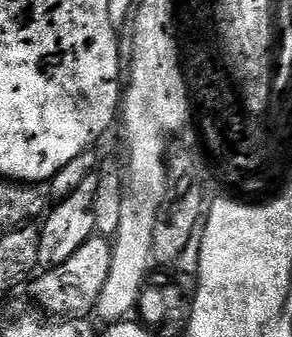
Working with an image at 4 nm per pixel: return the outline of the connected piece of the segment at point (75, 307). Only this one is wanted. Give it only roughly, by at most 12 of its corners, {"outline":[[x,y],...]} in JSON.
{"outline":[[92,236],[34,279],[48,315],[94,311],[113,268],[113,246]]}

